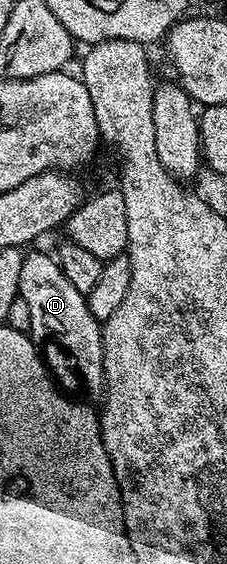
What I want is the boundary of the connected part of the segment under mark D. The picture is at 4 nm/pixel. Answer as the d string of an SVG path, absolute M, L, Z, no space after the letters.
M28 252L22 262L22 274L18 277L19 296L30 310L32 332L37 337L49 336L56 344L68 351L76 363L76 372L84 384L96 394L104 391L104 347L102 346L102 324L88 309L85 293L70 286L70 278L62 274L55 255L44 252Z

